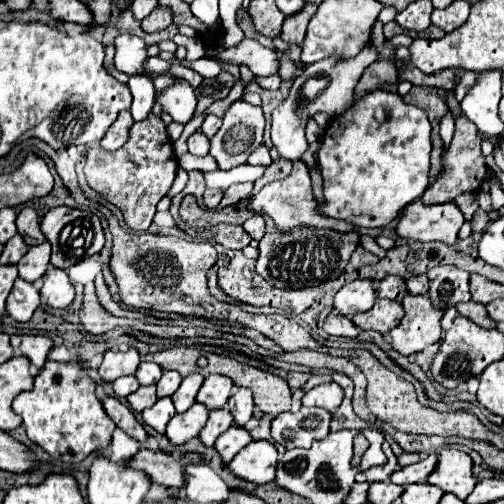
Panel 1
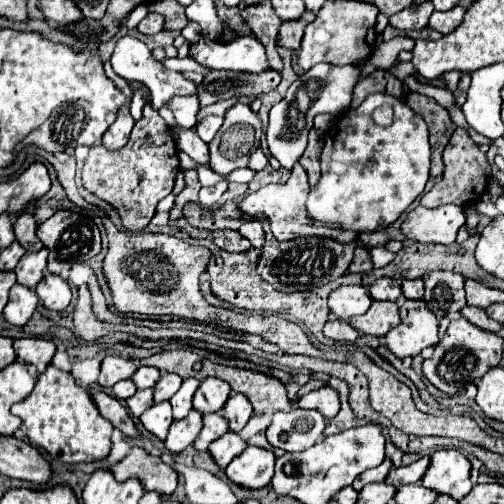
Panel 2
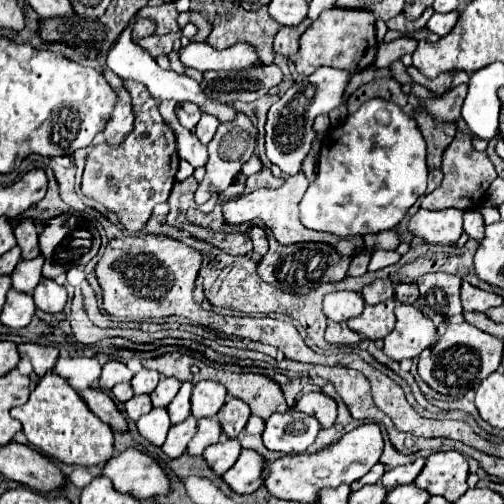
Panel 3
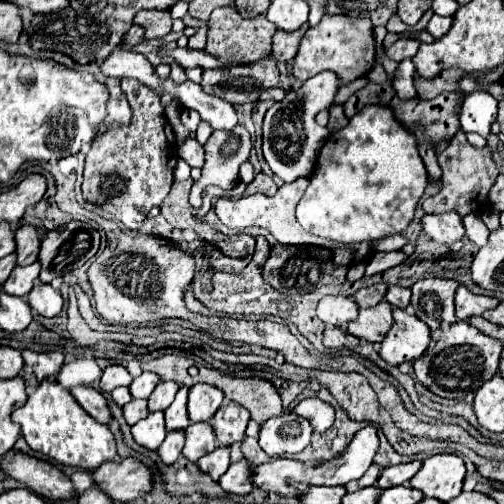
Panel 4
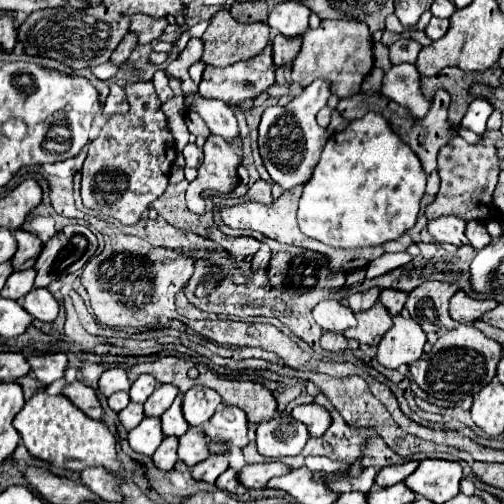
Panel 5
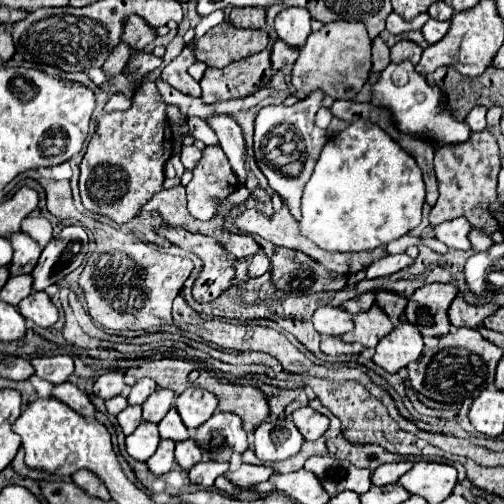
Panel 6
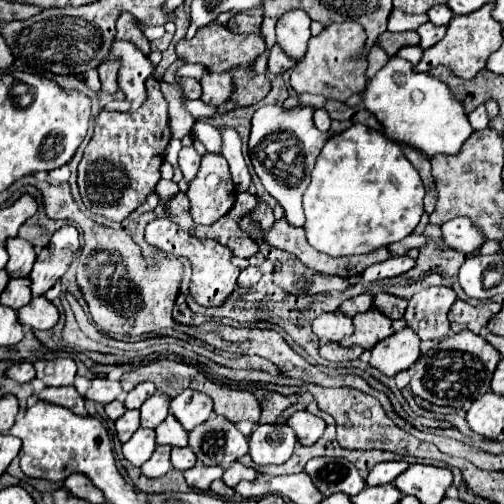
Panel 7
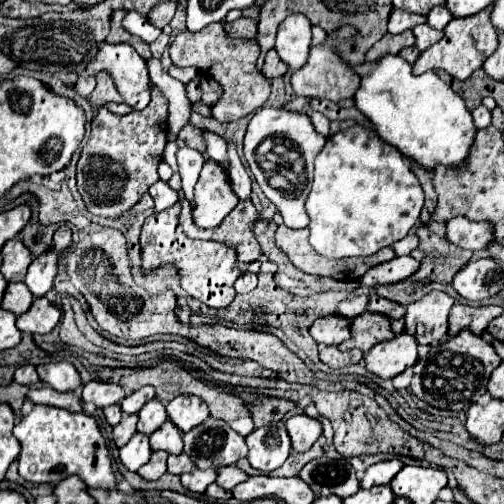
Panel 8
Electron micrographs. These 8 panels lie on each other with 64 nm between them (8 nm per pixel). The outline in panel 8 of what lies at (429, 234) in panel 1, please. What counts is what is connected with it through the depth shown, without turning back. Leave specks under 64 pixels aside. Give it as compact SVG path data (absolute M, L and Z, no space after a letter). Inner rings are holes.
M464 216L448 222L448 240L466 250L482 250L494 242L494 226L490 222L474 222Z

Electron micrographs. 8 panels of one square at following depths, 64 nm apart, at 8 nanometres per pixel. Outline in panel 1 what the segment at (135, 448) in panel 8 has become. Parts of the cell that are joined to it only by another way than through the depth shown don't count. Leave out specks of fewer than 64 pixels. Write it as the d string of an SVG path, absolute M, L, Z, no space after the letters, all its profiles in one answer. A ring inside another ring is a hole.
M160 398L152 408L146 408L142 412L142 420L144 424L148 424L150 428L154 428L156 432L164 434L166 432L166 424L170 422L170 418L176 414L174 404L170 398Z

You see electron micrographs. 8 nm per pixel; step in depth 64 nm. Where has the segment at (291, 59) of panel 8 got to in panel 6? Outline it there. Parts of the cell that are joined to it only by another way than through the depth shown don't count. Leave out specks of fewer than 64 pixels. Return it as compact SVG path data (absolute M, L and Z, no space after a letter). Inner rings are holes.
M286 8L276 16L274 28L280 40L292 48L302 48L310 34L310 12L304 8Z

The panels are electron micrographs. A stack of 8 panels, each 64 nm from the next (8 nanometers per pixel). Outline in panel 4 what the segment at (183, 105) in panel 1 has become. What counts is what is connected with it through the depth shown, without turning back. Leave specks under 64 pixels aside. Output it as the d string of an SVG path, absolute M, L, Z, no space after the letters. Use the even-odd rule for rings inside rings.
M184 108L184 110L182 110L182 124L194 134L196 128L198 128L198 124L200 124L200 116L196 116L196 112Z

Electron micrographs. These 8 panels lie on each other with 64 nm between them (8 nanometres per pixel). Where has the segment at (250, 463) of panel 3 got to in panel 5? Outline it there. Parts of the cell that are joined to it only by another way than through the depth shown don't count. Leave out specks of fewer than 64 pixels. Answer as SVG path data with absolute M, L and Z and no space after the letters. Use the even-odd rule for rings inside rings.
M226 470L224 474L220 474L218 476L218 480L216 480L216 486L220 486L220 490L224 490L224 492L230 492L230 494L244 494L246 492L246 488L236 480L236 474L234 474L234 470Z

